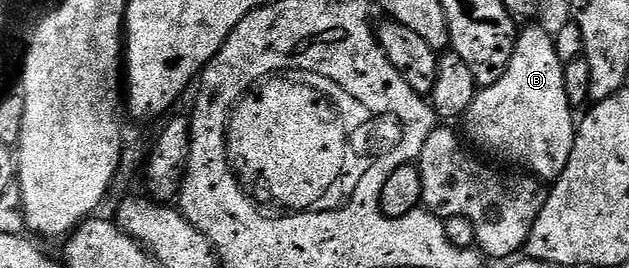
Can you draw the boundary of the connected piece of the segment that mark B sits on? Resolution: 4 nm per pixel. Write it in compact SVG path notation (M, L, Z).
M532 23L519 30L510 63L498 83L483 86L477 92L474 103L462 118L462 126L464 125L466 137L468 132L469 142L477 141L482 148L521 165L516 167L541 182L554 183L562 175L562 171L566 171L566 163L570 163L570 151L574 151L578 121L575 116L572 118L574 107L570 99L566 99L565 62L559 59L553 34L548 34L542 26L536 24L540 23Z

